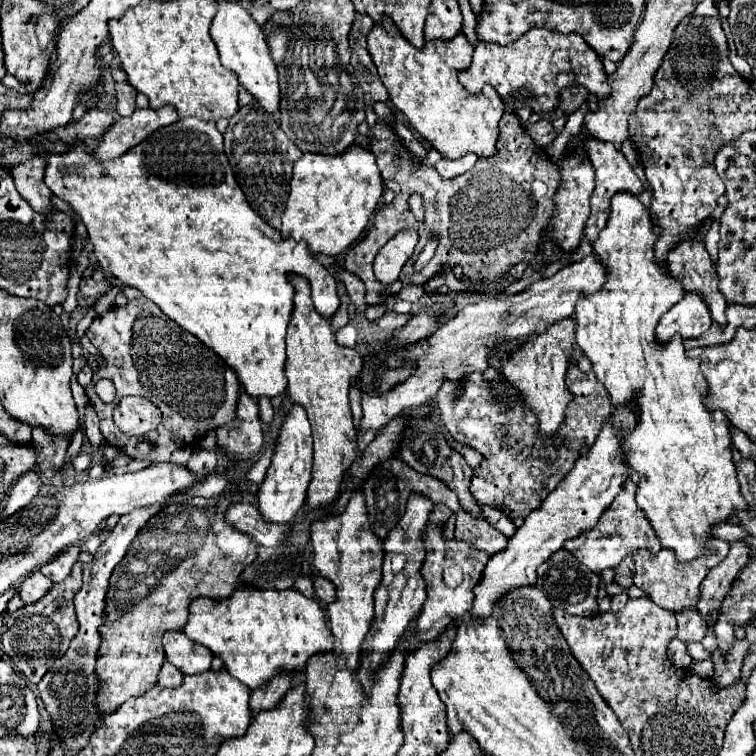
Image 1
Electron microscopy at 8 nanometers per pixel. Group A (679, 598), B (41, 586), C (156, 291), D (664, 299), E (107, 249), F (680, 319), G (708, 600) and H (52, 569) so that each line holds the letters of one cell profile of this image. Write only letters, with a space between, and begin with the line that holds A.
A
B
C E
D
F
G
H

